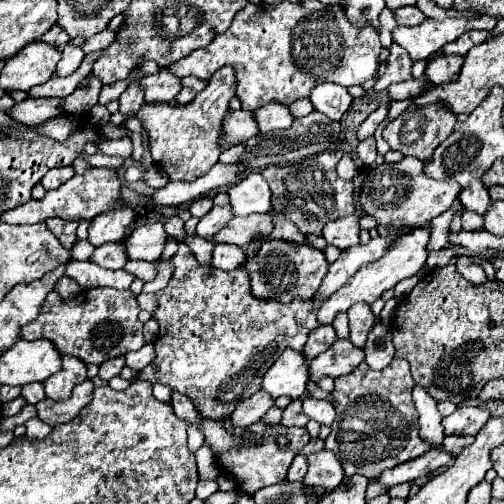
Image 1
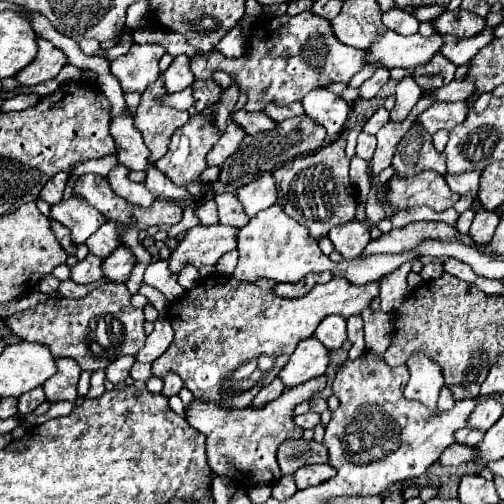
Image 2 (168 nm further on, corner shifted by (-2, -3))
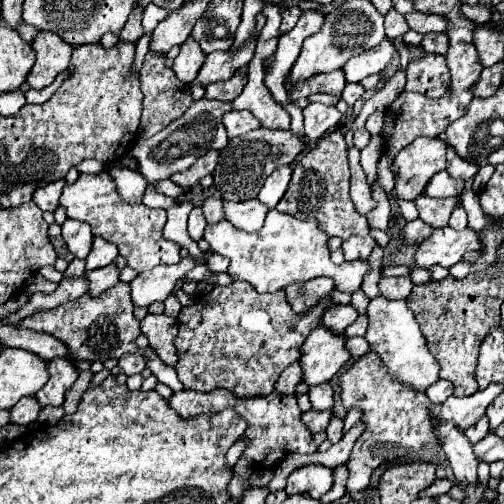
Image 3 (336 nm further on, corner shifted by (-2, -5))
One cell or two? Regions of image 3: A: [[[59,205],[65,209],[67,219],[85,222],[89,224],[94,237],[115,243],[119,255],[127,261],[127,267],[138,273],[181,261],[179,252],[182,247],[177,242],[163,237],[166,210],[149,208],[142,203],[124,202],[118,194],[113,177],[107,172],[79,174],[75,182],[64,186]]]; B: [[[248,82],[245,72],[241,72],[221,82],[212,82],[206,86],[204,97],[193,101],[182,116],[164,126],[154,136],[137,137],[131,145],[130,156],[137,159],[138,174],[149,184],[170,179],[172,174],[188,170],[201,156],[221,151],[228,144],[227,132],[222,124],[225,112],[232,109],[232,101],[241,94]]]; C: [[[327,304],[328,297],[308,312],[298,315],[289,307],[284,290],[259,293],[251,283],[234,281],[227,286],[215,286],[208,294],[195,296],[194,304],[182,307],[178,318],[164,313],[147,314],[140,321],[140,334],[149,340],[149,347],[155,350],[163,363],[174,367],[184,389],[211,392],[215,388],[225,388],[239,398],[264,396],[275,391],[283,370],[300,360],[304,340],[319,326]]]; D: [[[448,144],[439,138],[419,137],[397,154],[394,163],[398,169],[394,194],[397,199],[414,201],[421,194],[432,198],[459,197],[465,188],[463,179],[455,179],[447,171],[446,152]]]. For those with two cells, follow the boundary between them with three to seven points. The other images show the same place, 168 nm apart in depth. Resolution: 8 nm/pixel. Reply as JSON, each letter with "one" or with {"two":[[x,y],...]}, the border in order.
{"A":"one","B":{"two":[[204,97],[218,99],[231,102]]},"C":{"two":[[178,318],[178,331],[173,343],[177,358],[174,367]]},"D":{"two":[[445,170],[437,171],[430,178],[423,189],[424,192]]}}

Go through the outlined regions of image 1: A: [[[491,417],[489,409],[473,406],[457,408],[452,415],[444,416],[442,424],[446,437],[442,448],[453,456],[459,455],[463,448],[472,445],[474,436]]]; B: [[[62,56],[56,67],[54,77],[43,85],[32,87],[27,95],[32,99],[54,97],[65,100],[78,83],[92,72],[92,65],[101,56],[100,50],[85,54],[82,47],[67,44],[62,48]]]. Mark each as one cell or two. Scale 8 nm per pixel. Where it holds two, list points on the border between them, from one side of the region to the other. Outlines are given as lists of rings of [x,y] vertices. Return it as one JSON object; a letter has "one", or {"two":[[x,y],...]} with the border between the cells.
{"A":{"two":[[446,436],[448,434],[473,436]]},"B":{"two":[[85,54],[79,66],[72,73],[66,76],[55,74]]}}

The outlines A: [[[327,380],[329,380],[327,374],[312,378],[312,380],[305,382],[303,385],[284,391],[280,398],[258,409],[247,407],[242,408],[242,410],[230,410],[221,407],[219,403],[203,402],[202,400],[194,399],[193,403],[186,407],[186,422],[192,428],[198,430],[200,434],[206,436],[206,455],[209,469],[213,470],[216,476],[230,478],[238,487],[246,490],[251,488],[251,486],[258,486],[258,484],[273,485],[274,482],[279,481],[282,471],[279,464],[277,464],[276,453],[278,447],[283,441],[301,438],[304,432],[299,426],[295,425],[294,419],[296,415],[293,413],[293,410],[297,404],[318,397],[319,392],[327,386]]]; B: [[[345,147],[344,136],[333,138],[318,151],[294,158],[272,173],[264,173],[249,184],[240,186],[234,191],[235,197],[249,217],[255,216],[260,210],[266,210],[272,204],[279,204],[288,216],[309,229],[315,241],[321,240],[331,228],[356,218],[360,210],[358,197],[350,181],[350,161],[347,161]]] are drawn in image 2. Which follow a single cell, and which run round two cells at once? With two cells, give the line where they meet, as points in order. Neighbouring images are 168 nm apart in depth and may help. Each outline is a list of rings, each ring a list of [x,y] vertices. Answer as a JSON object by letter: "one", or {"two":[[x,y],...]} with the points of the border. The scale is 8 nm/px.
{"A":"one","B":{"two":[[272,173],[276,187],[276,202]]}}

